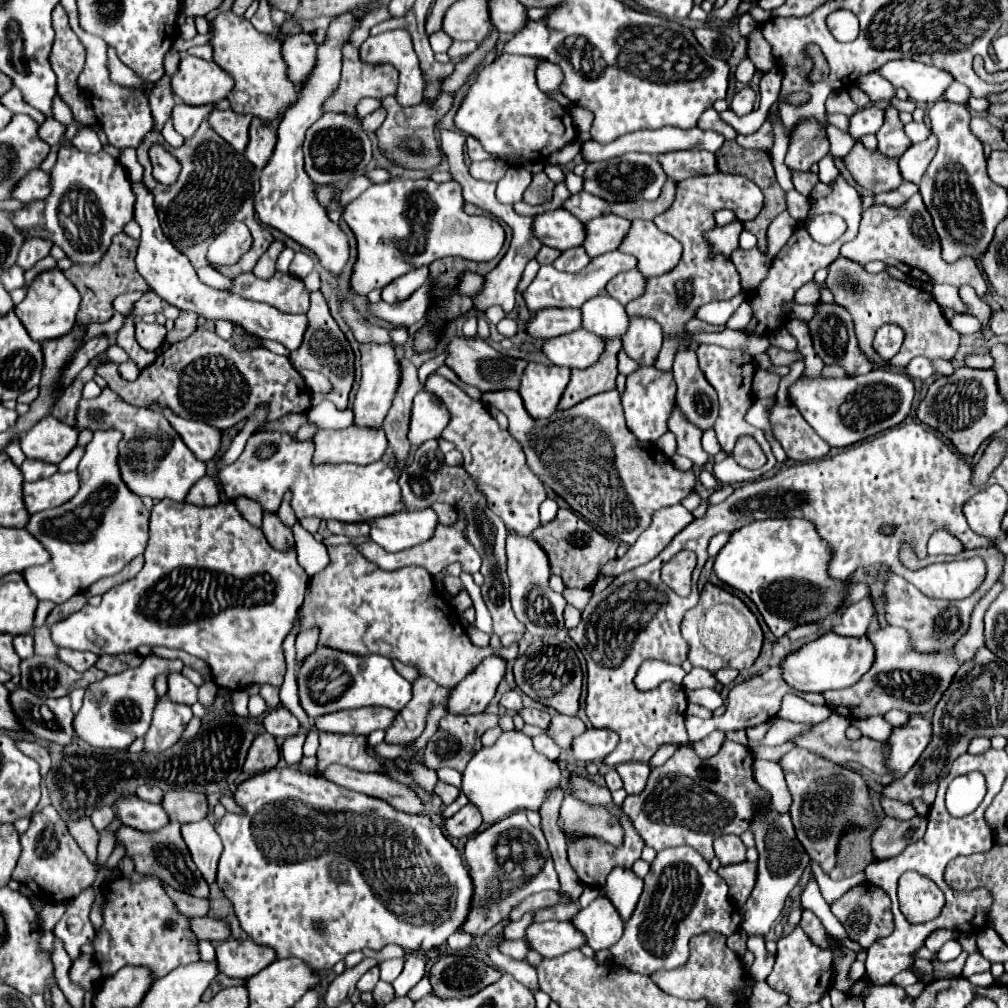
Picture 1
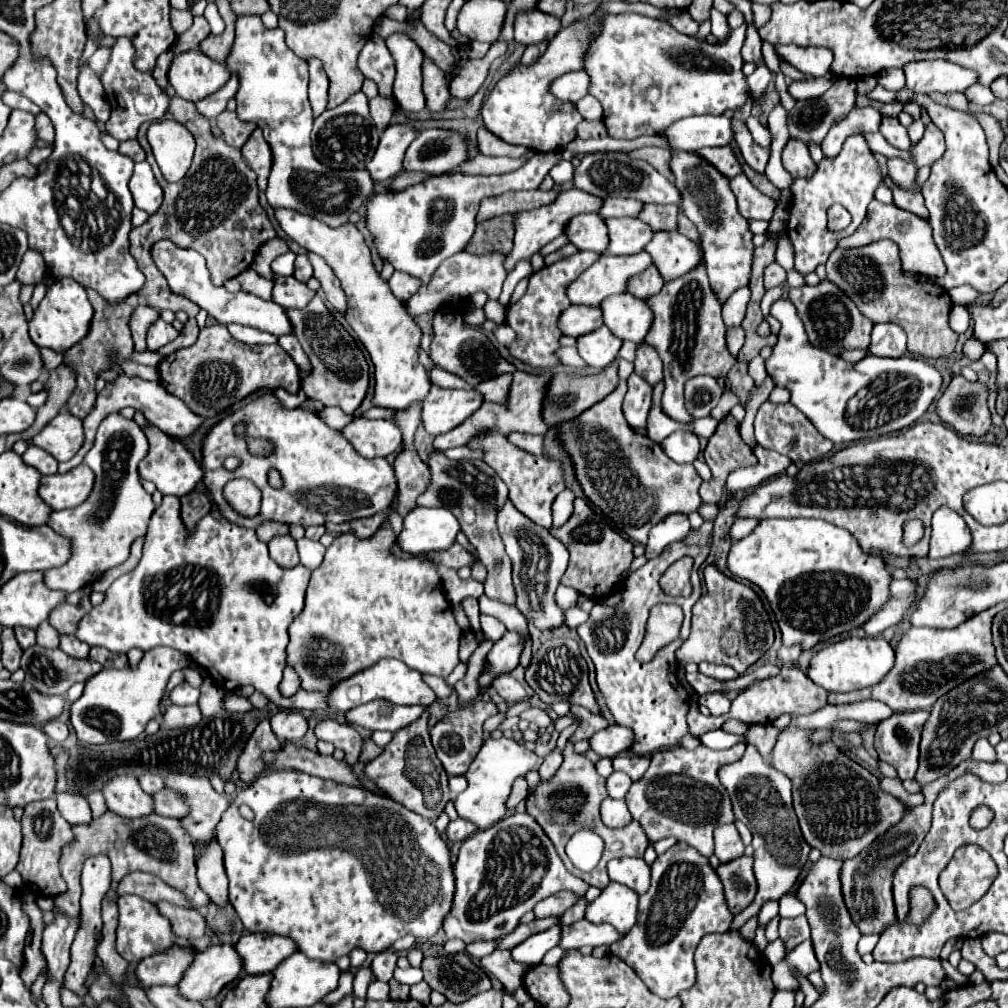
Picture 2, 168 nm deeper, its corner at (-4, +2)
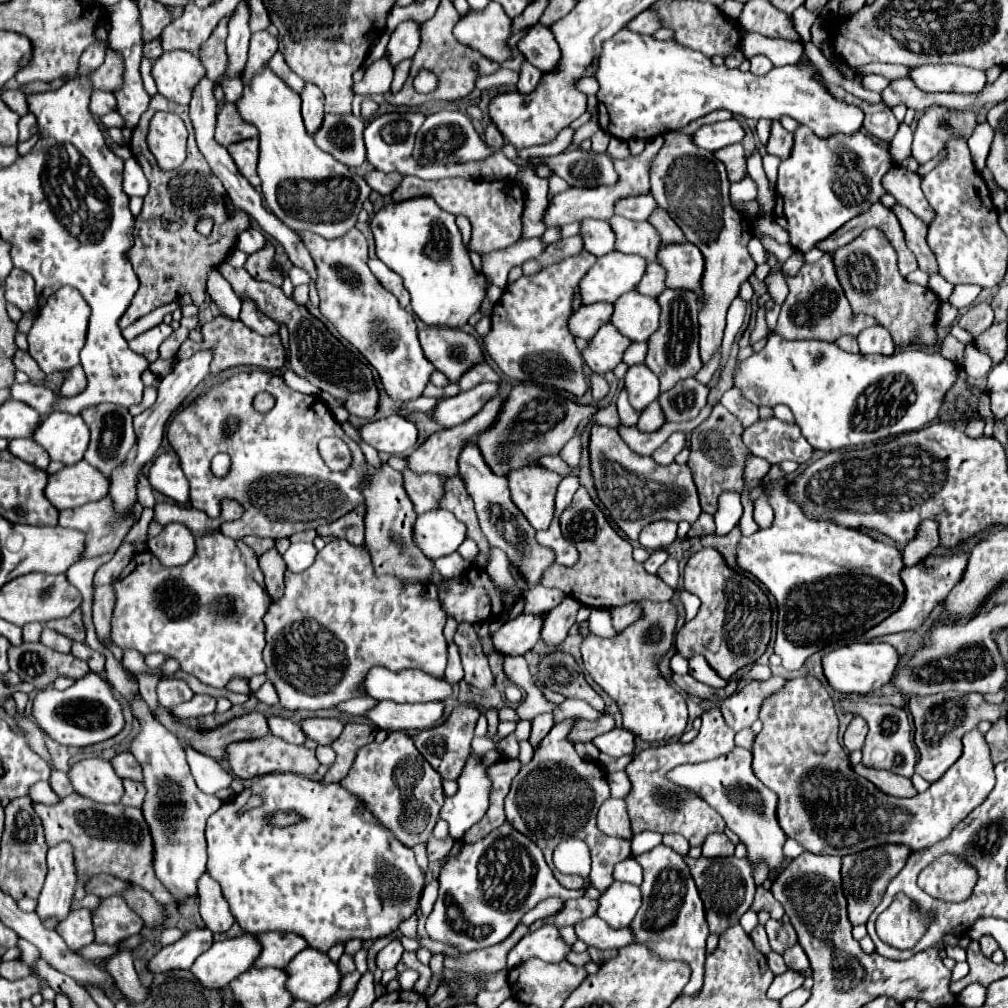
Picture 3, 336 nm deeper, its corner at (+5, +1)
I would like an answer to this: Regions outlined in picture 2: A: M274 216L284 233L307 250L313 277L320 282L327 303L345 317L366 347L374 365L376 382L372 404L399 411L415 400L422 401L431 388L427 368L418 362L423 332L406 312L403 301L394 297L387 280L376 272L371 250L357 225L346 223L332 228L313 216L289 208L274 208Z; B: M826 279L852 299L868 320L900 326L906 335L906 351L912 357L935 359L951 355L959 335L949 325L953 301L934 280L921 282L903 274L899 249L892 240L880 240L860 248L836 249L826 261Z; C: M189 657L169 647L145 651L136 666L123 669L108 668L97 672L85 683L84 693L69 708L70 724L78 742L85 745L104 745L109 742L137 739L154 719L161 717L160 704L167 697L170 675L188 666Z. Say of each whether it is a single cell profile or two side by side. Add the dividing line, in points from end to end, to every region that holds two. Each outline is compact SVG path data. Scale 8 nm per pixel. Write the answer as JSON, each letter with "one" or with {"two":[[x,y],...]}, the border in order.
{"A":{"two":[[308,253],[312,252],[319,255],[340,282],[341,289],[347,298],[345,316]]},"B":"one","C":"one"}

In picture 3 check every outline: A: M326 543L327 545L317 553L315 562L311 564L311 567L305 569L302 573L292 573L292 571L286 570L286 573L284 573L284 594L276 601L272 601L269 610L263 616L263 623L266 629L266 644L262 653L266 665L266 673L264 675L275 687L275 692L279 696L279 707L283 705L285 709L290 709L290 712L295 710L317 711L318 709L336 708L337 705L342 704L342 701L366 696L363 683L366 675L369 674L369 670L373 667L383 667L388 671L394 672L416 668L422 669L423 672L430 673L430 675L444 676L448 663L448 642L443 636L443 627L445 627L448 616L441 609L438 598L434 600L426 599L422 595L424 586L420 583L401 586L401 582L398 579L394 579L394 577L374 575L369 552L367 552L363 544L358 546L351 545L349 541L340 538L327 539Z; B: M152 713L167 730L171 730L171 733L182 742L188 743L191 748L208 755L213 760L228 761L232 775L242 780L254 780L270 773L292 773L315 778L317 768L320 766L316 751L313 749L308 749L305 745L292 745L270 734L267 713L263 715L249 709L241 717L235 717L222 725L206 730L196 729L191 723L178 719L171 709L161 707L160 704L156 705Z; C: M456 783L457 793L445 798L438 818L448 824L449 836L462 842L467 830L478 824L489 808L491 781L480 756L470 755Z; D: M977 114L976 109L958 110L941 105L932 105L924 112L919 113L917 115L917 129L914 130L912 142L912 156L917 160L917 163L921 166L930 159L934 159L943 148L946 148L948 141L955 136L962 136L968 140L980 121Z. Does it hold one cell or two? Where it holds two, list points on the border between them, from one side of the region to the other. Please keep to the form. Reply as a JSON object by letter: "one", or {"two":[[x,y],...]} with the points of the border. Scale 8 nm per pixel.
{"A":"one","B":{"two":[[269,734],[258,738],[231,742],[225,748],[226,759]]},"C":"one","D":"one"}

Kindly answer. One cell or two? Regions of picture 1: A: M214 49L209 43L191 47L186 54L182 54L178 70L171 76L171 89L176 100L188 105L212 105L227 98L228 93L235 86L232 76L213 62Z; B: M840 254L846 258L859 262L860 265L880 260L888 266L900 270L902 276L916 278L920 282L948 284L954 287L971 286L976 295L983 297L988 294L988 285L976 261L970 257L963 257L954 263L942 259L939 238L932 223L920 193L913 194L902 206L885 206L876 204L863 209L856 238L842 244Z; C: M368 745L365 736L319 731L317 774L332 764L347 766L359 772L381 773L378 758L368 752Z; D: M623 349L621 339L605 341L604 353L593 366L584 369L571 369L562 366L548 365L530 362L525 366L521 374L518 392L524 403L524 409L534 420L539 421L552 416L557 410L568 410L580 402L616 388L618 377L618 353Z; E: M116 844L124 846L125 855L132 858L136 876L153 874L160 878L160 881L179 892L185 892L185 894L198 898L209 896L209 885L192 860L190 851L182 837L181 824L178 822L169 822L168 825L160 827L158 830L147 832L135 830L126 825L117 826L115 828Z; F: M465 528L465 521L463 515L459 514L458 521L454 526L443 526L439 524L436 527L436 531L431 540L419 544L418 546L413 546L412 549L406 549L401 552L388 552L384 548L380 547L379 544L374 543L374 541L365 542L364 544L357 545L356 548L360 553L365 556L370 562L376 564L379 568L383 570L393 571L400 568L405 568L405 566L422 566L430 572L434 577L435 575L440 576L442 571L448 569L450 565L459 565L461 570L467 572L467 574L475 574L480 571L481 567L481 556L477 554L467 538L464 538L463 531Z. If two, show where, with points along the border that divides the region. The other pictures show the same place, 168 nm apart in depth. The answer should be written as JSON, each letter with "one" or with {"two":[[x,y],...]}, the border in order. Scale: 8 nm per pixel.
{"A":{"two":[[186,54],[199,57],[212,61]]},"B":"one","C":"one","D":{"two":[[571,369],[567,383],[560,394],[557,409]]},"E":"one","F":"one"}

